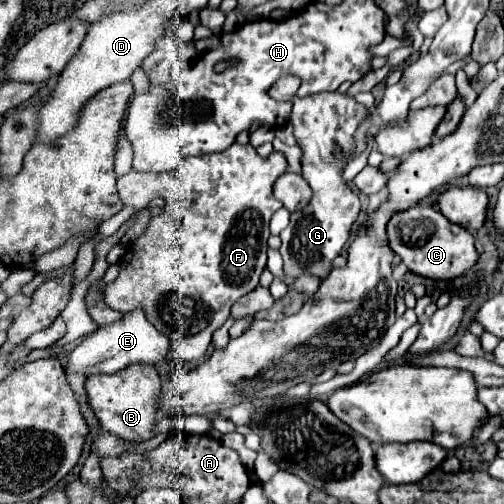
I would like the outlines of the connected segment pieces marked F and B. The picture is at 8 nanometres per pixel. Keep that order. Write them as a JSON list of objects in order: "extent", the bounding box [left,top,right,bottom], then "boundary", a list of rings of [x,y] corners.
[{"extent":[103,142,287,362],"boundary":[[[235,142],[235,144],[233,144],[231,148],[227,148],[225,152],[213,152],[213,154],[205,154],[205,156],[197,156],[197,158],[189,156],[189,158],[185,160],[185,164],[181,164],[179,168],[175,168],[175,170],[171,170],[171,172],[152,174],[131,170],[131,172],[125,174],[123,178],[119,178],[116,182],[116,187],[124,205],[134,206],[134,204],[138,204],[138,206],[133,208],[135,208],[136,211],[140,211],[143,208],[147,208],[152,199],[161,197],[165,198],[165,208],[163,208],[163,212],[161,212],[157,218],[151,218],[151,224],[145,228],[145,232],[143,232],[137,240],[133,240],[133,242],[127,246],[125,256],[119,260],[119,268],[121,268],[121,270],[119,270],[119,276],[105,288],[105,296],[103,296],[105,304],[111,306],[111,308],[115,308],[115,310],[119,310],[119,312],[123,312],[123,314],[129,312],[129,304],[139,304],[139,306],[143,308],[143,312],[147,314],[147,320],[153,322],[155,328],[171,340],[171,346],[173,346],[173,350],[177,352],[179,358],[189,360],[189,362],[191,362],[191,360],[201,360],[201,358],[205,356],[205,352],[209,350],[213,332],[215,332],[215,330],[227,320],[227,316],[229,316],[227,306],[231,308],[233,302],[239,298],[239,294],[247,294],[247,292],[251,292],[251,290],[259,284],[259,276],[261,276],[261,272],[263,272],[263,268],[265,268],[265,264],[267,264],[269,220],[271,220],[271,216],[281,208],[281,202],[275,200],[275,196],[273,196],[273,184],[275,184],[275,180],[277,180],[283,172],[287,172],[287,160],[285,160],[285,156],[283,156],[281,152],[273,150],[267,158],[261,158],[261,156],[255,152],[255,148],[253,148],[251,144],[245,144],[245,146],[243,146],[243,144],[237,144],[237,142]]]},{"extent":[85,364,161,442],"boundary":[[[131,364],[129,368],[115,374],[87,376],[85,390],[101,426],[111,434],[117,434],[119,438],[129,442],[143,442],[155,436],[155,404],[157,394],[161,394],[161,380],[151,364]]]}]

